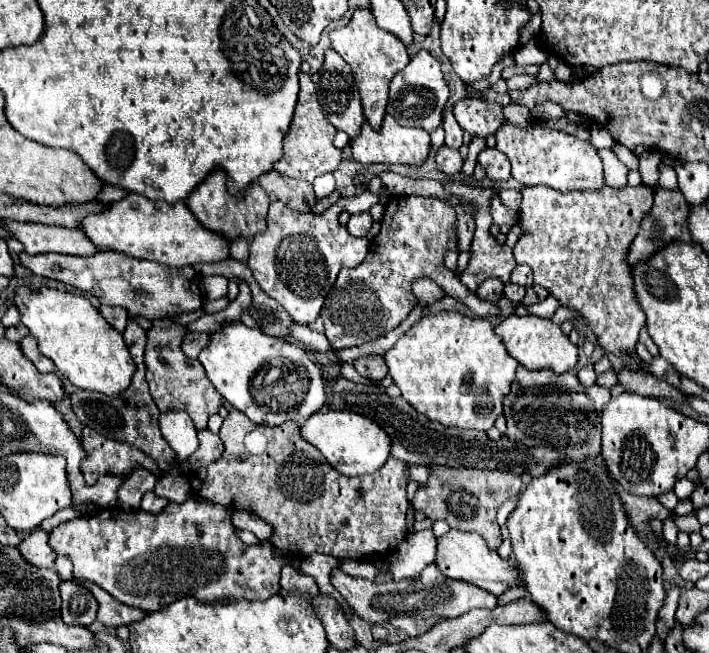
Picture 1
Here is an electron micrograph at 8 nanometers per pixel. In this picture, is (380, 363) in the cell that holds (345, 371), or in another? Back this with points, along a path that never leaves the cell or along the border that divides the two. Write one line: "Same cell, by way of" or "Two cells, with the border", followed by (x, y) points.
Two cells, with the border (353, 364), (354, 368), (356, 368), (360, 376), (369, 378), (373, 381)

